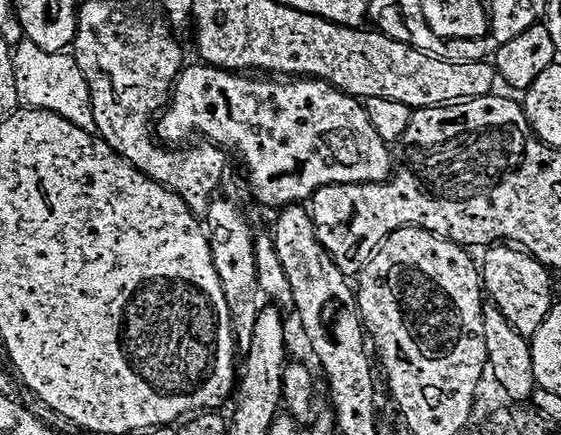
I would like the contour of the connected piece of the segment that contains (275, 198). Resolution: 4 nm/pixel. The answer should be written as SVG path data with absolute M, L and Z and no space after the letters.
M199 60L193 62L193 66L185 65L176 75L176 81L172 83L170 101L163 110L159 111L155 119L155 133L168 144L183 143L187 139L184 138L187 134L200 133L196 135L203 136L207 141L215 142L221 148L228 148L228 145L232 145L240 153L240 158L244 161L245 168L248 169L248 182L252 185L252 194L262 205L282 208L287 204L300 204L311 199L312 193L320 186L328 186L331 182L383 182L389 177L392 169L389 143L385 142L382 136L374 130L374 125L367 118L367 112L364 110L361 99L342 93L337 86L331 86L329 82L324 82L320 78L253 76L248 72L233 72L217 66L209 66L208 63Z

